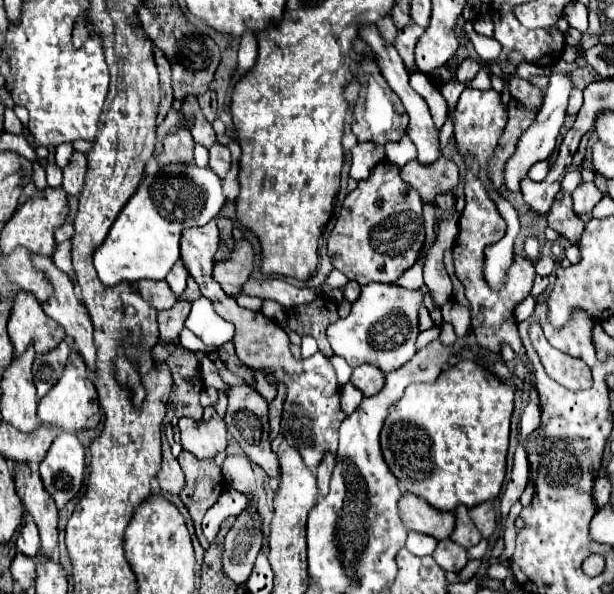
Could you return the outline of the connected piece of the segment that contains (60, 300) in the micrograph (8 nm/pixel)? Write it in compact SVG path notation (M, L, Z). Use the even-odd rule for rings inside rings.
M32 255L32 263L34 263L34 267L36 267L38 271L44 271L44 277L46 277L48 283L52 283L52 287L54 287L52 299L46 299L44 305L42 305L44 313L50 315L54 321L58 321L58 323L66 329L68 335L72 335L74 347L76 347L76 349L80 351L80 355L84 357L86 365L94 371L94 369L96 369L96 367L94 367L94 365L96 365L96 347L94 347L94 341L92 341L92 321L90 321L90 315L88 315L84 303L82 303L80 297L74 293L74 285L72 285L72 281L70 281L70 277L54 265L52 257Z

